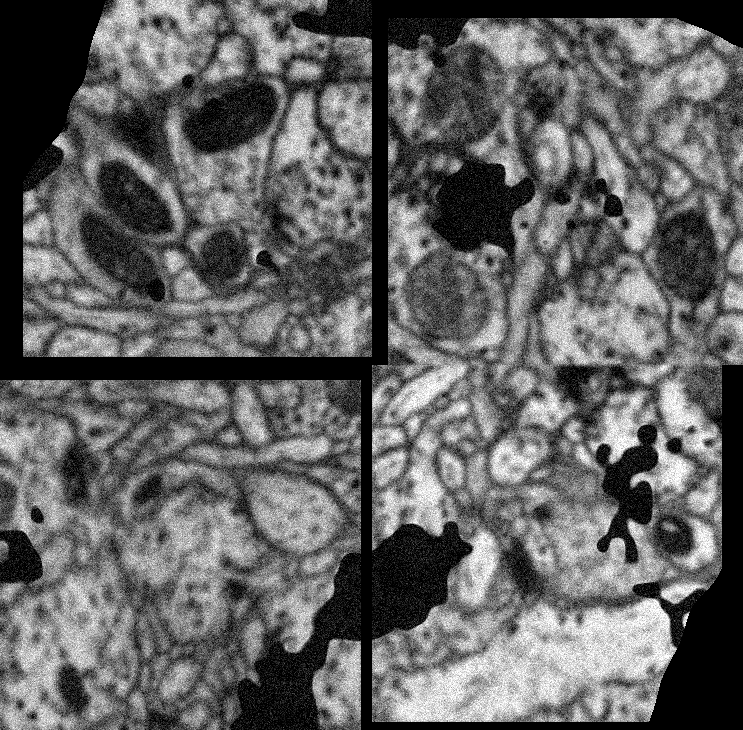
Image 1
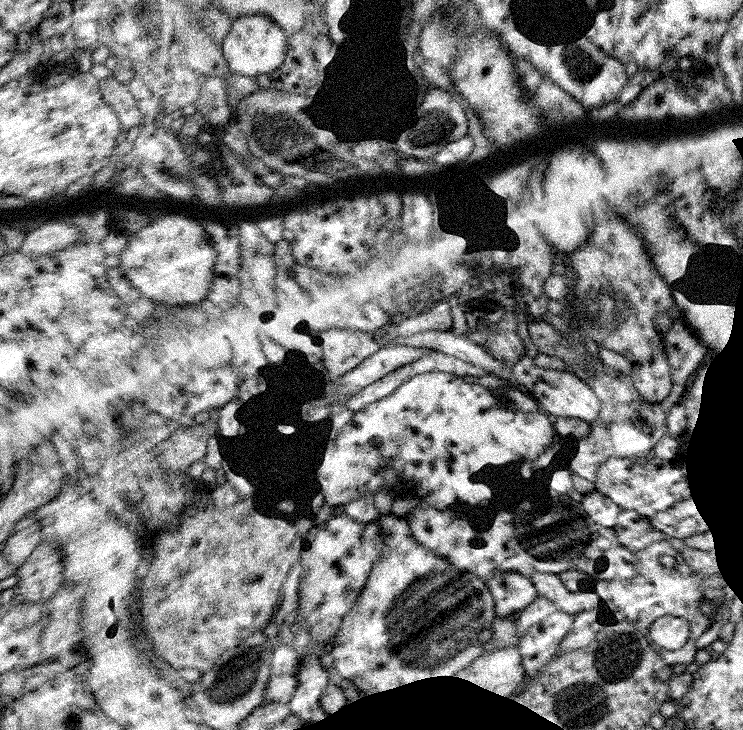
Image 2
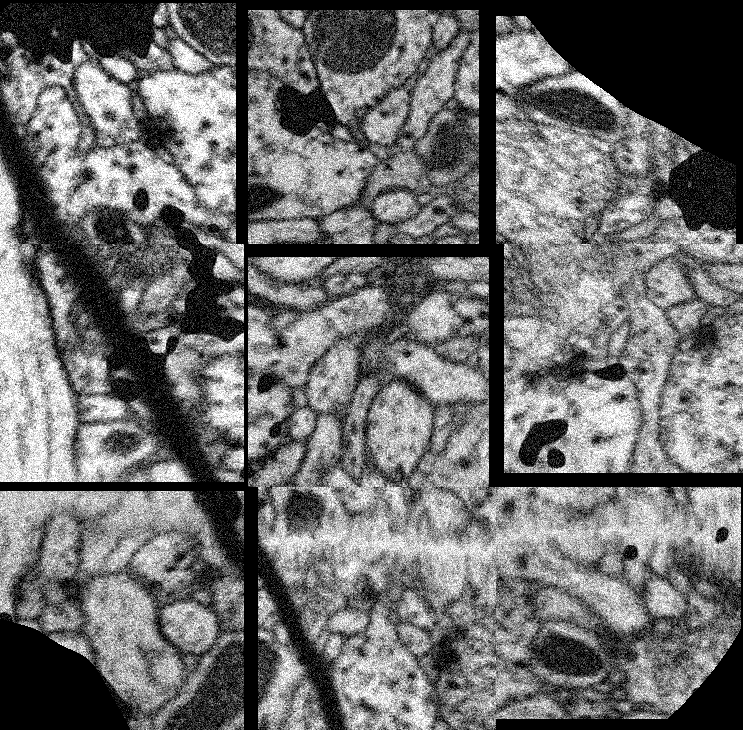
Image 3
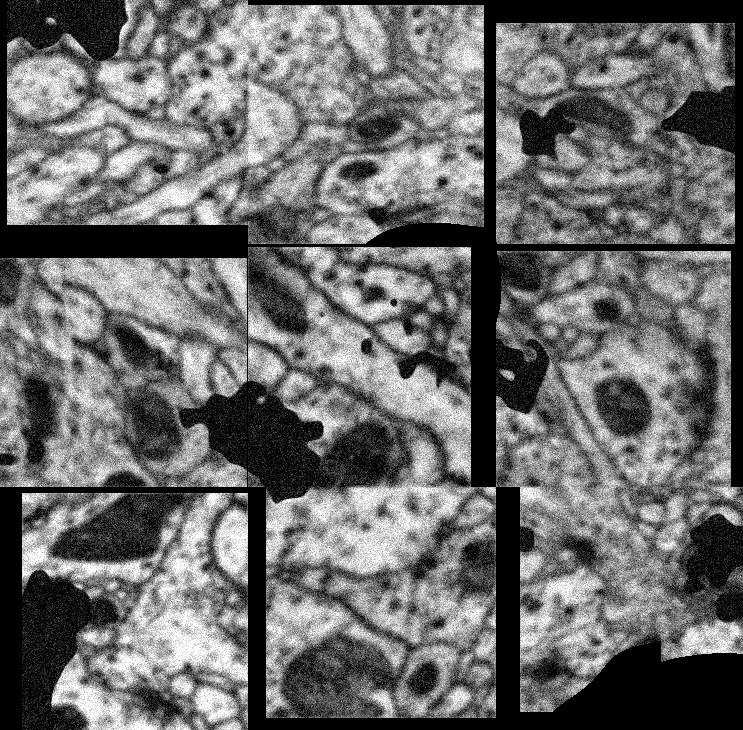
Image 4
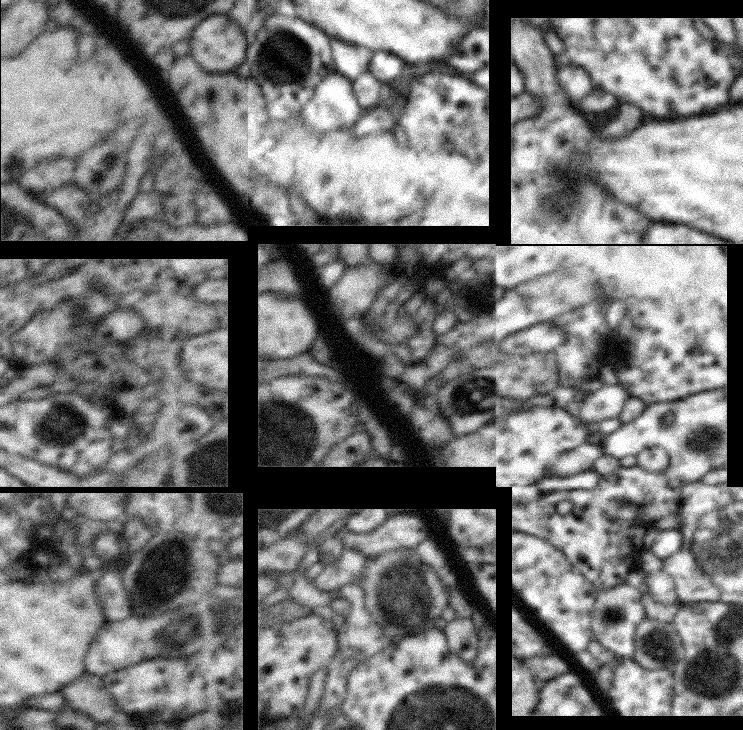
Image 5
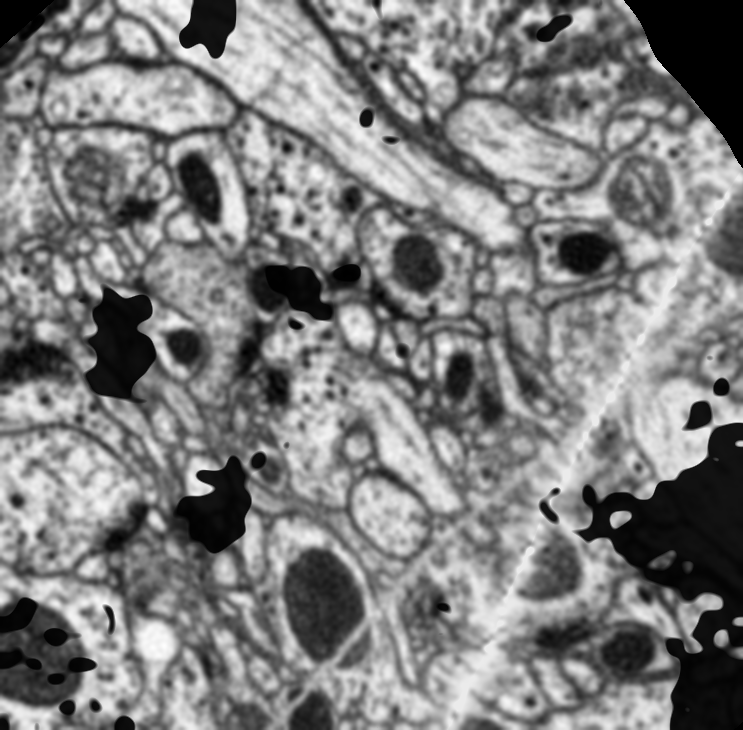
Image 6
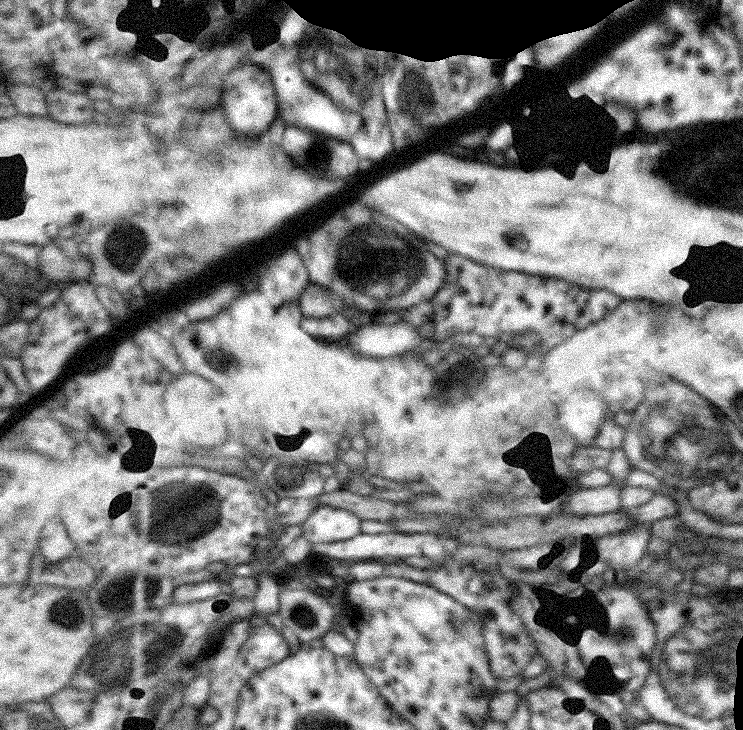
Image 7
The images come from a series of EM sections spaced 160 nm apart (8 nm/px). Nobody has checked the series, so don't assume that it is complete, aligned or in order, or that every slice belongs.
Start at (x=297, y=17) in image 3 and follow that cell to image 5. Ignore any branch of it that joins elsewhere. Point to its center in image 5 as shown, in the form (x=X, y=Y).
(x=618, y=612)

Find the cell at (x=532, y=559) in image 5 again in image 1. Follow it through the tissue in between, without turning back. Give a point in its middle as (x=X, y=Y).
(x=711, y=409)

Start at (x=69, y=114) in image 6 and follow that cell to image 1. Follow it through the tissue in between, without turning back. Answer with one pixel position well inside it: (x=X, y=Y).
(x=364, y=117)

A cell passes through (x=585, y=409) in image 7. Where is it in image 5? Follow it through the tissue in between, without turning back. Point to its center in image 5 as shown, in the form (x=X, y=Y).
(x=545, y=338)

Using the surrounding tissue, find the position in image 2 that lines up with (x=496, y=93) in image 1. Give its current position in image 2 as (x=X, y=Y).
(x=607, y=345)

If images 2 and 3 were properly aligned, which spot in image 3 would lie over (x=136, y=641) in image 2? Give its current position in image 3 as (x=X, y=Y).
(x=625, y=188)

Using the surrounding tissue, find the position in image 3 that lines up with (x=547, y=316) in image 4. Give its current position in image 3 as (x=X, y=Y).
(x=565, y=575)

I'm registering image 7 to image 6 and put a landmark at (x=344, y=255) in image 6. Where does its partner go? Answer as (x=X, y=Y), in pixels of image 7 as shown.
(x=439, y=317)

